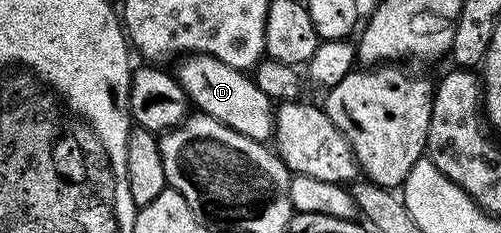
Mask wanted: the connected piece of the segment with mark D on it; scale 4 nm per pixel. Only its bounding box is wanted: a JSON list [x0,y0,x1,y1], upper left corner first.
[173,54,275,141]

